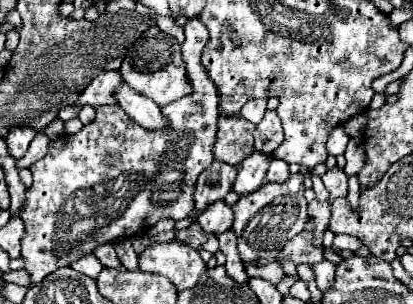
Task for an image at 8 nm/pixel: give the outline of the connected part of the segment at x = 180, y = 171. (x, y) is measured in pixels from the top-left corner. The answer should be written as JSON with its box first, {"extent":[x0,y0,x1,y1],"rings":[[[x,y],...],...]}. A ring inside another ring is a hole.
{"extent":[21,17,219,283],"rings":[[[191,17],[187,19],[183,29],[185,43],[181,51],[195,91],[193,95],[163,107],[165,117],[173,121],[171,131],[145,131],[141,125],[133,123],[133,119],[129,119],[129,115],[125,115],[121,107],[103,105],[97,107],[97,117],[89,125],[83,125],[83,129],[75,135],[61,135],[51,141],[49,153],[31,165],[33,185],[27,189],[27,201],[21,211],[21,219],[25,221],[21,257],[25,259],[25,269],[31,273],[31,283],[43,281],[57,267],[75,263],[77,259],[81,259],[81,255],[93,253],[103,243],[113,243],[135,233],[141,235],[161,219],[179,221],[193,211],[195,181],[199,173],[213,163],[219,99],[215,83],[209,79],[205,67],[201,65],[201,51],[209,37],[207,27],[197,17]]]}

